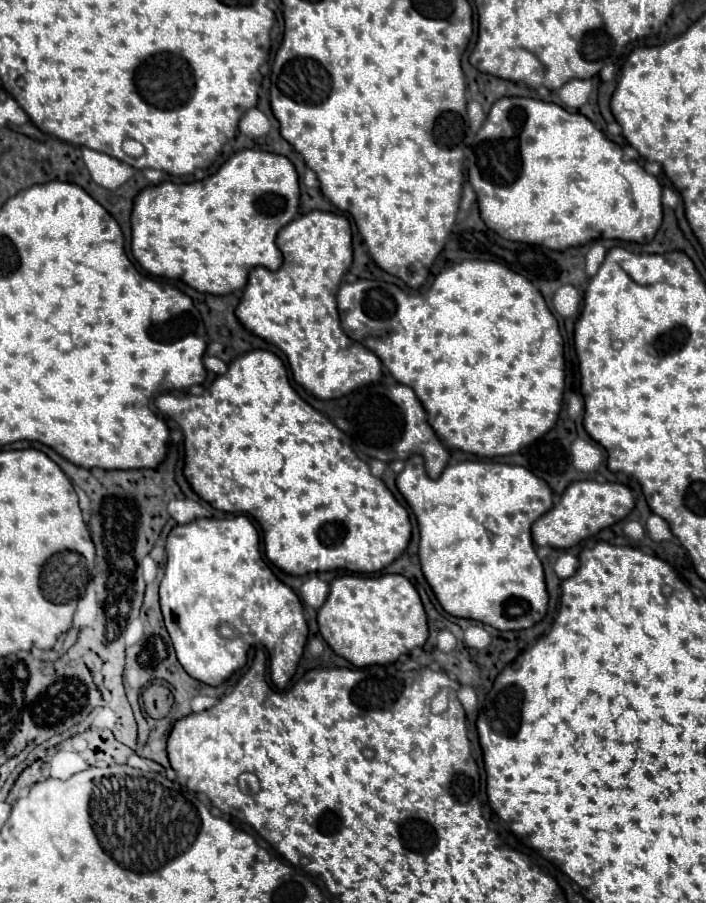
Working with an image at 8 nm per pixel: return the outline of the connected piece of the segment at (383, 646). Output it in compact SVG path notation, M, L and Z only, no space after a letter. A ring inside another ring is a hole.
M345 574L330 583L330 595L318 611L318 627L326 643L340 657L348 659L356 667L394 663L400 655L410 653L414 647L422 647L428 639L428 621L416 587L400 574L357 575Z

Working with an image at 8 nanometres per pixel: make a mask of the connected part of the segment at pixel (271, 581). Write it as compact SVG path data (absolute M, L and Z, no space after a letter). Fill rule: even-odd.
M232 515L224 519L216 517L200 517L186 525L176 525L166 541L166 573L160 581L160 605L166 629L174 643L180 665L186 673L206 685L224 683L234 671L244 667L244 657L248 647L262 645L270 655L270 675L276 687L284 689L292 675L296 673L296 665L302 657L304 643L308 637L308 625L304 619L304 609L286 583L282 583L272 567L264 561L260 551L260 535L252 521L246 515ZM228 623L236 629L236 639L226 639L220 635L218 627Z

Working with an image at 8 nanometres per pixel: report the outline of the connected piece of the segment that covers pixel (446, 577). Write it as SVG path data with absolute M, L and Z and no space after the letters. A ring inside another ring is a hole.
M412 455L406 459L406 467L398 475L396 485L418 519L418 555L424 577L450 615L476 619L498 631L528 629L544 619L548 611L548 591L544 567L536 555L530 533L532 523L552 507L552 489L544 479L526 467L494 461L462 461L448 465L438 479L430 479L424 469L424 459Z

